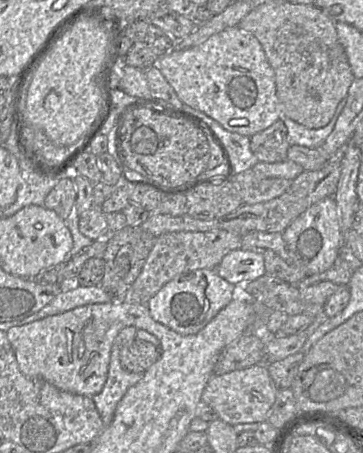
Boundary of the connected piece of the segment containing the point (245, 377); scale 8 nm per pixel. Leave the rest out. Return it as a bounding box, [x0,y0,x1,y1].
[201,364,278,426]

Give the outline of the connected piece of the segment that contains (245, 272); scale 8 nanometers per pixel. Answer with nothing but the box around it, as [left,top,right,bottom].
[216,248,266,288]

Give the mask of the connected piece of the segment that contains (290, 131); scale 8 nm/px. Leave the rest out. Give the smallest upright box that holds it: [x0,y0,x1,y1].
[283,97,346,148]

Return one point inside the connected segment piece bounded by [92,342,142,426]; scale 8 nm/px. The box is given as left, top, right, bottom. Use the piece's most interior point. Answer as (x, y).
(118, 381)

